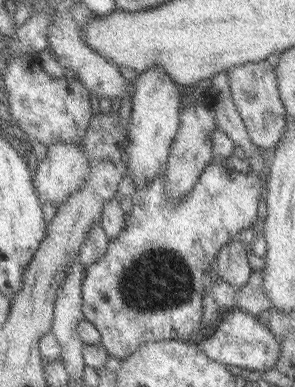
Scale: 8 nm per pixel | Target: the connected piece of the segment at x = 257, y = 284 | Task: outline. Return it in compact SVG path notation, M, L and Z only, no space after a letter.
M263 270L252 272L247 284L237 290L237 306L238 311L253 318L258 318L259 314L270 309L271 302L263 292Z

